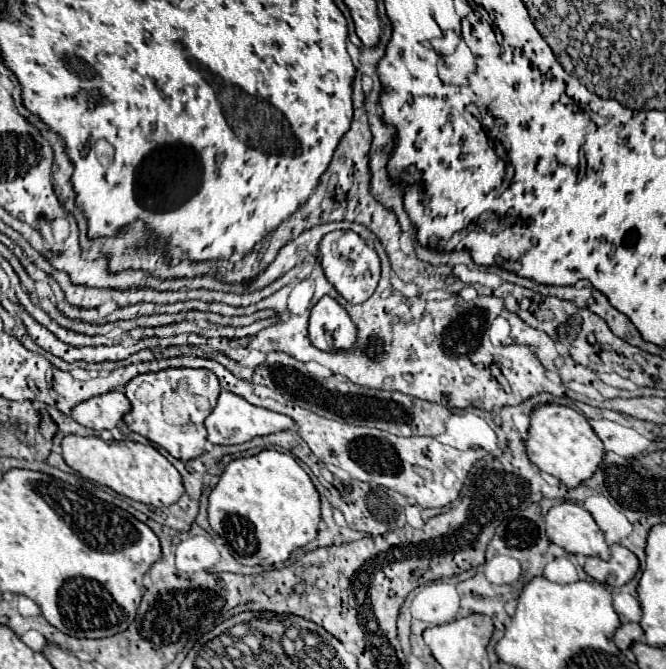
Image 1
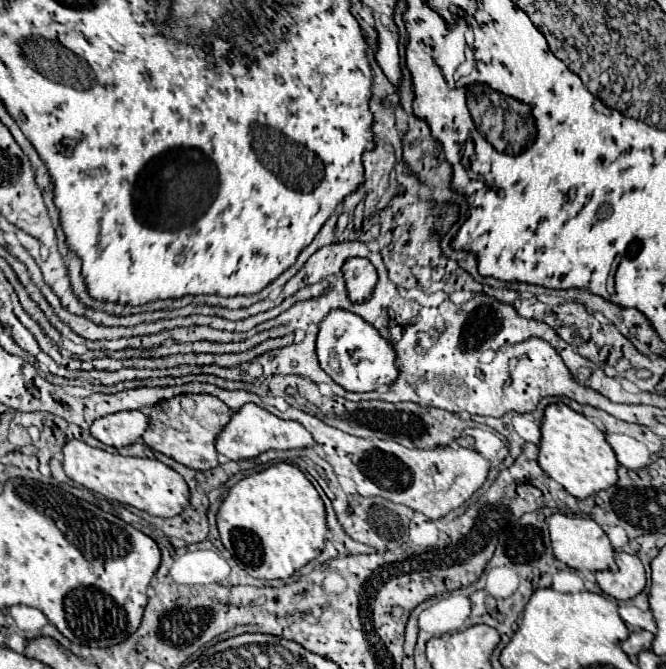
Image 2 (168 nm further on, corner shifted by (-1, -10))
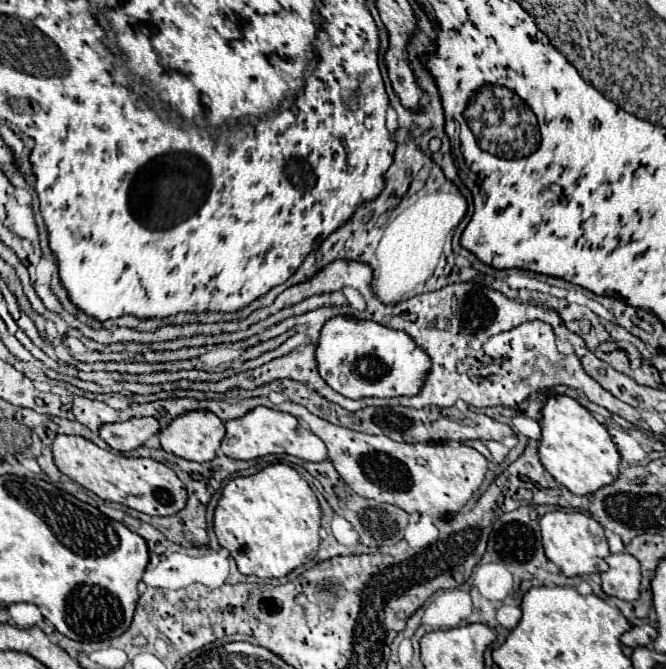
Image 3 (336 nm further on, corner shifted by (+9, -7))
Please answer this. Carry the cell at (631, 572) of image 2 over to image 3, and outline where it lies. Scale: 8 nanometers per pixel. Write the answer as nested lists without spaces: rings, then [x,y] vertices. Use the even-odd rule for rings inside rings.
[[[610,554],[608,572],[602,572],[602,590],[620,600],[636,600],[640,594],[640,562],[632,554]]]

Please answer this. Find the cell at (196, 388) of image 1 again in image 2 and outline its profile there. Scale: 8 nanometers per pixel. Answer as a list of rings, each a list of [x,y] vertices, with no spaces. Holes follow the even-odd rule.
[[[178,395],[178,397],[164,401],[158,407],[152,407],[150,427],[146,429],[142,439],[150,449],[172,457],[190,469],[198,469],[198,471],[214,469],[218,465],[218,453],[214,447],[214,439],[222,433],[230,417],[232,417],[232,411],[218,397]]]

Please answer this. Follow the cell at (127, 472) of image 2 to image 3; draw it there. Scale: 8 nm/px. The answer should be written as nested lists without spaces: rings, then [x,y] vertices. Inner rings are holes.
[[[56,436],[54,462],[62,474],[94,492],[102,500],[118,502],[150,516],[170,516],[186,506],[186,488],[172,468],[152,458],[128,458],[106,452],[82,436]]]

